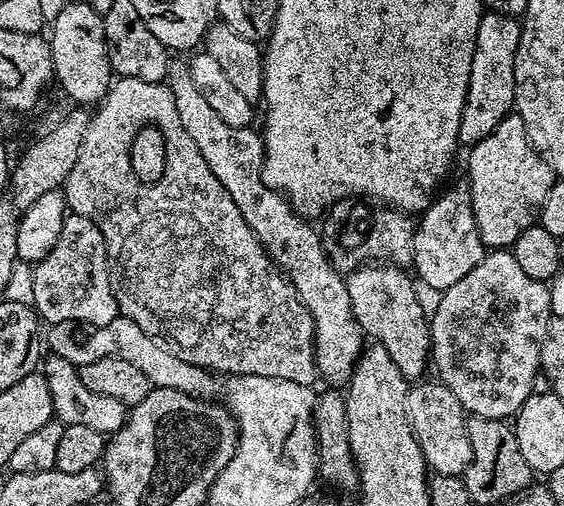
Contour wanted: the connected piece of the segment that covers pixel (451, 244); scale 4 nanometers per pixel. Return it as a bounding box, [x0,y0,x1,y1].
[413,185,485,292]

